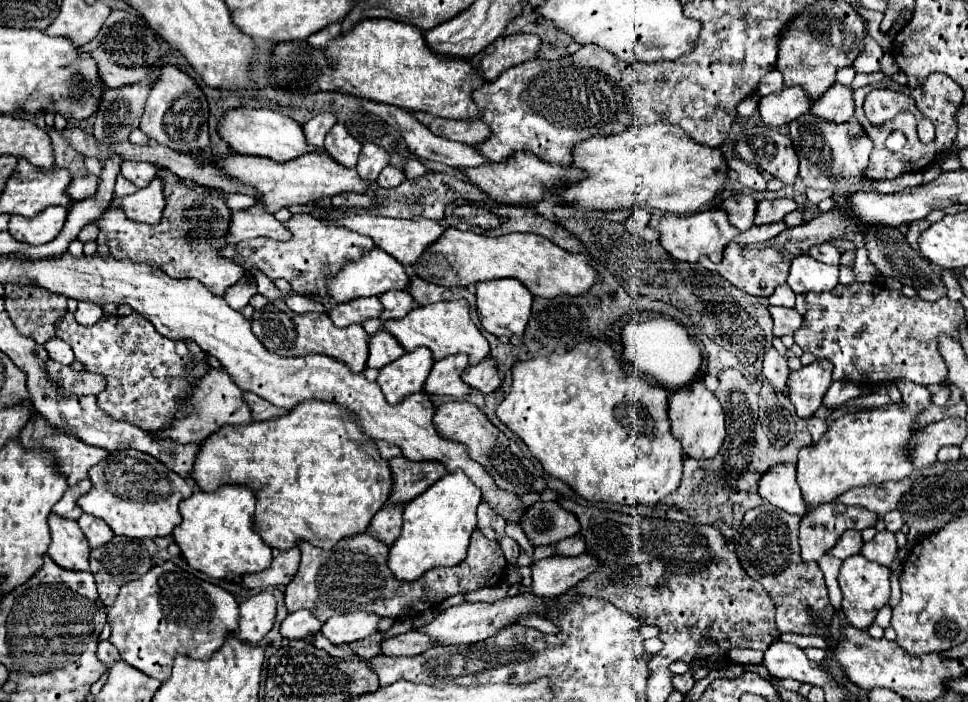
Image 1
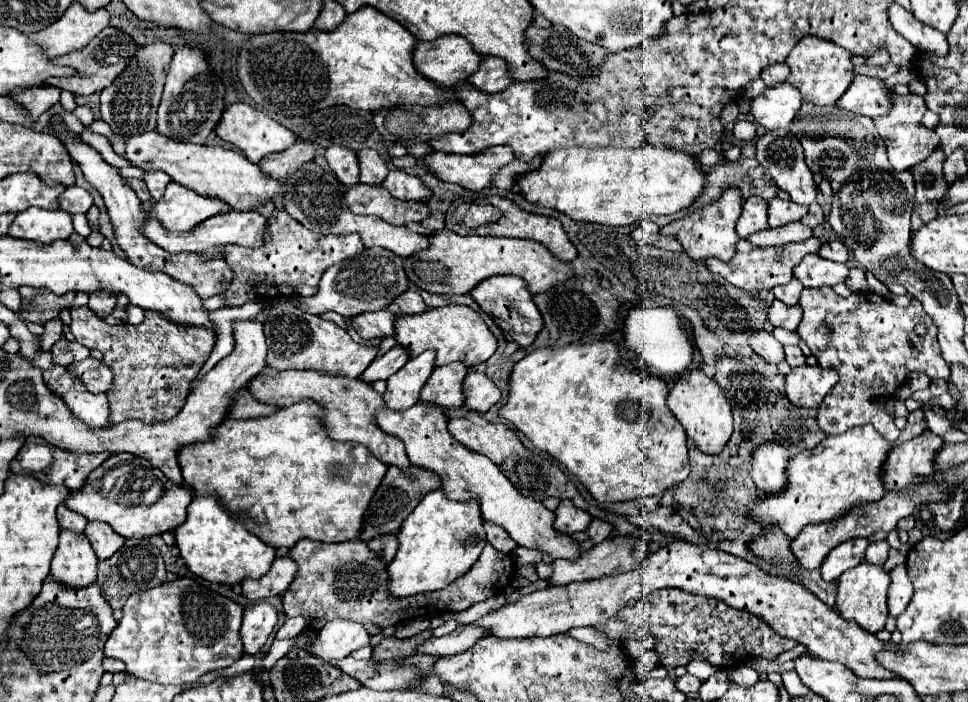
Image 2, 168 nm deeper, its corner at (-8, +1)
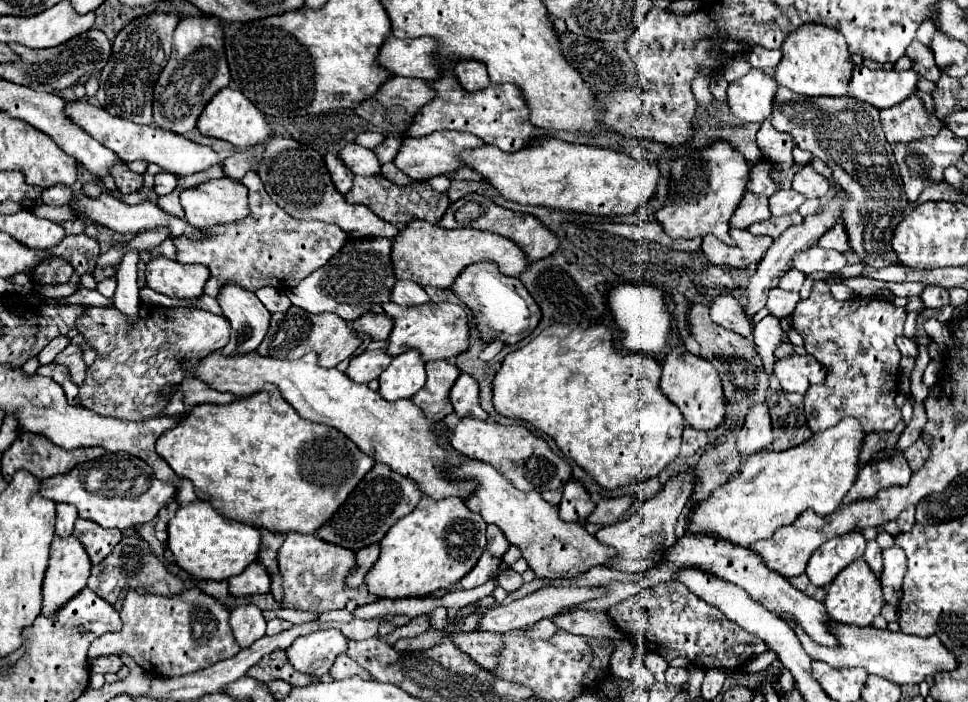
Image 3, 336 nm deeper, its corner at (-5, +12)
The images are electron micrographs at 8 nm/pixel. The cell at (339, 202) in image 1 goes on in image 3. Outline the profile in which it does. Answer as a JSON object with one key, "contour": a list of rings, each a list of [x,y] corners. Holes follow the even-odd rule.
{"contour":[[[355,176],[353,180],[353,188],[345,194],[345,200],[349,204],[365,204],[367,208],[371,208],[379,218],[395,224],[395,226],[403,226],[409,224],[411,220],[427,220],[427,222],[439,222],[441,216],[445,214],[447,206],[449,206],[449,198],[443,192],[435,192],[433,188],[429,188],[429,184],[425,182],[417,182],[411,188],[397,188],[393,182],[389,182],[387,178],[379,176]]]}

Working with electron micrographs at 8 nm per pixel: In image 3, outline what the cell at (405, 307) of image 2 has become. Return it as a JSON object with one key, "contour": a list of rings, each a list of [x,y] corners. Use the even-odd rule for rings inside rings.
{"contour":[[[397,280],[397,284],[391,290],[391,300],[395,304],[405,304],[405,306],[413,306],[413,304],[427,304],[429,296],[425,294],[425,290],[411,282],[411,280]]]}

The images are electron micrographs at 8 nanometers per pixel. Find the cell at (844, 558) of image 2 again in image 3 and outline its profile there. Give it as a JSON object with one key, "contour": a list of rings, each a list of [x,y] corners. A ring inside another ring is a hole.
{"contour":[[[847,532],[845,536],[837,536],[837,540],[829,540],[817,552],[813,552],[805,574],[817,586],[829,584],[845,566],[859,560],[865,552],[865,538],[861,532]]]}

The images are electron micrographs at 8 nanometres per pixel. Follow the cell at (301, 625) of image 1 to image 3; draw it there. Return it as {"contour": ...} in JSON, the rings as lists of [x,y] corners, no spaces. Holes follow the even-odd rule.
{"contour":[[[275,618],[275,620],[269,620],[269,622],[267,622],[267,634],[269,634],[269,636],[275,636],[275,634],[279,634],[279,632],[283,632],[283,630],[289,630],[291,626],[293,626],[291,622],[281,620],[281,618]]]}

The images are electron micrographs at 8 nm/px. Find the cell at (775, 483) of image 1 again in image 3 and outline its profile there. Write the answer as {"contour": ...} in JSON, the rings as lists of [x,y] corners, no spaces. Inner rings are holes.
{"contour":[[[755,404],[745,418],[745,426],[737,432],[737,450],[741,458],[749,458],[751,454],[769,450],[771,444],[773,432],[769,410],[765,404]]]}

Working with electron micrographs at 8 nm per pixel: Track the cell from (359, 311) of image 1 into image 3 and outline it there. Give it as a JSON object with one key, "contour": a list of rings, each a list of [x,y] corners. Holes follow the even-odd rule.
{"contour":[[[363,314],[353,322],[353,328],[371,334],[373,340],[385,340],[393,330],[393,318],[387,314]]]}

